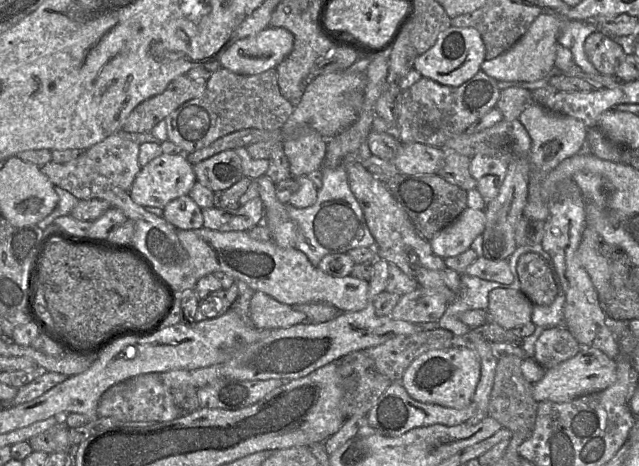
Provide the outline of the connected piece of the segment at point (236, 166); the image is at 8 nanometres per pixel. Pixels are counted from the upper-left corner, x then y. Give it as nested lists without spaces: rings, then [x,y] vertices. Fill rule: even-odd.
[[[225,150],[193,165],[196,179],[213,192],[225,190],[244,176],[242,162],[234,150]]]

